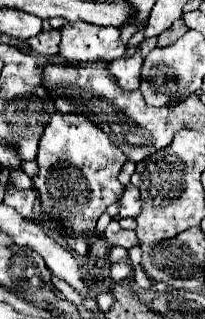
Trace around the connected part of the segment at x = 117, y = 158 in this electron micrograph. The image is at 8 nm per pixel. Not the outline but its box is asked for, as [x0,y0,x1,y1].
[32,113,126,237]

